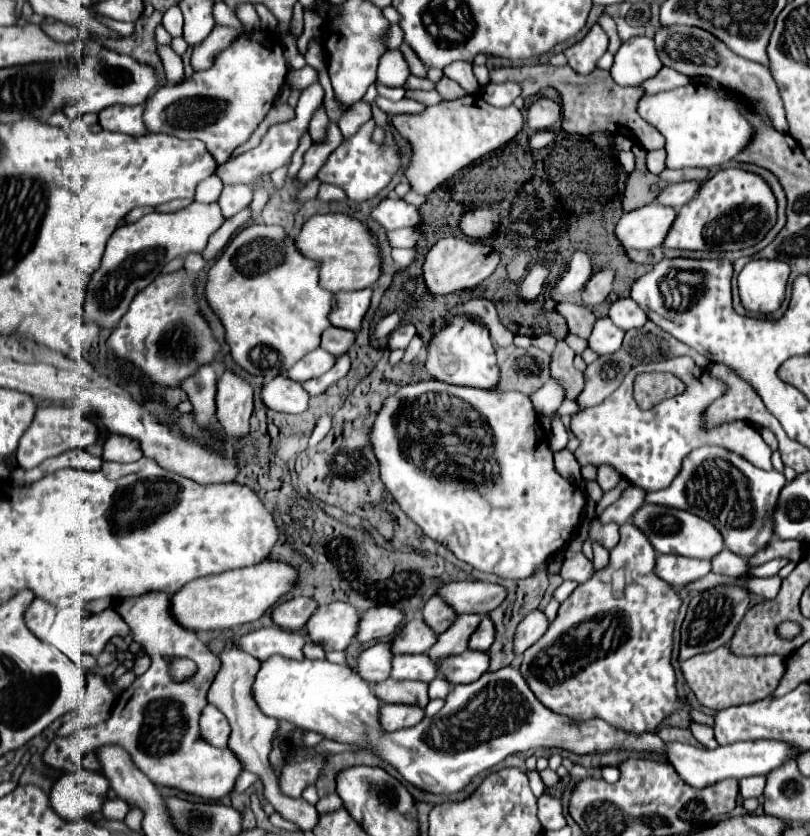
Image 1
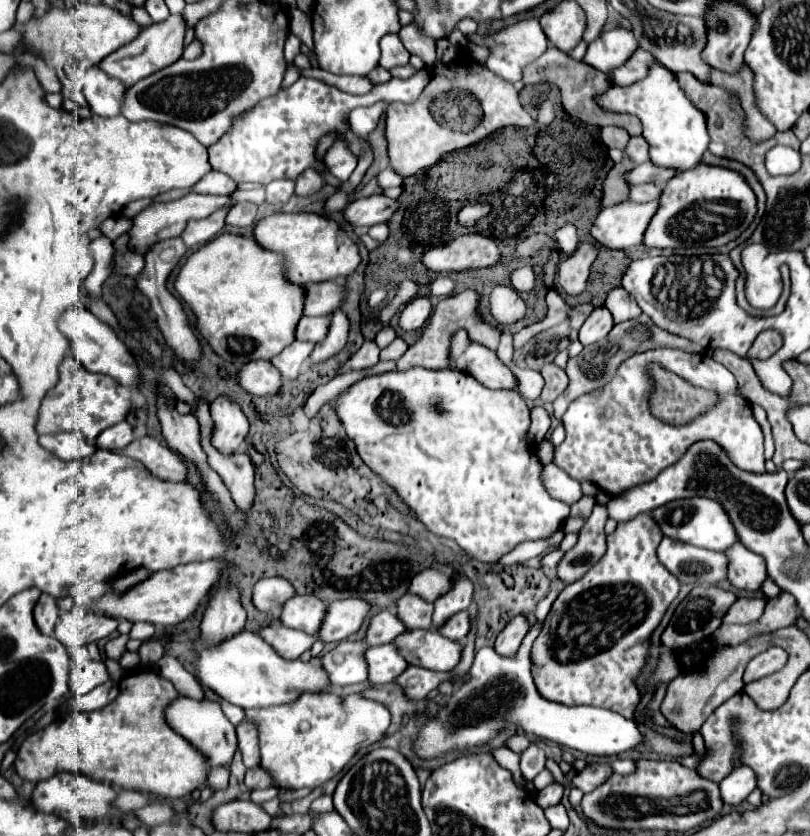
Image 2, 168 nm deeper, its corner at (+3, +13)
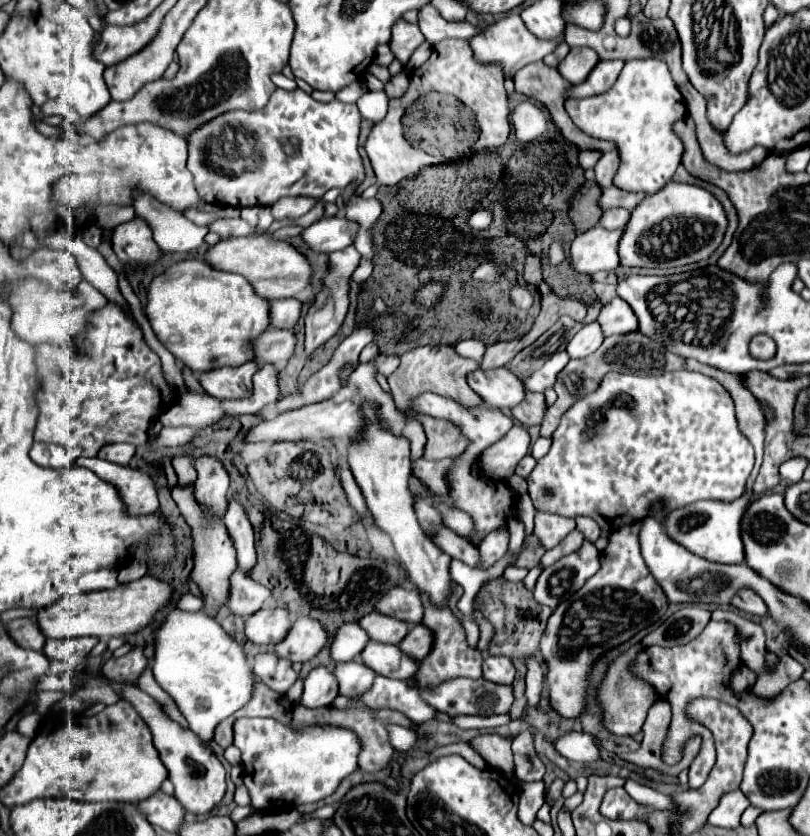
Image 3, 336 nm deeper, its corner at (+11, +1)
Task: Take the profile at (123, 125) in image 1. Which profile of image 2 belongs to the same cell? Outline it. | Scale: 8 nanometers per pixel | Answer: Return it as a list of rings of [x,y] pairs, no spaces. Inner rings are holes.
[[[97,66],[85,72],[85,98],[91,112],[95,112],[97,116],[119,116],[125,92],[127,88],[119,80],[109,78]]]

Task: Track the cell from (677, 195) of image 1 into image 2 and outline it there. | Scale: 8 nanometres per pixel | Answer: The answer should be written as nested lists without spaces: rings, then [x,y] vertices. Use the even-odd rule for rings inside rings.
[[[639,184],[631,188],[629,200],[635,202],[649,202],[649,200],[659,200],[661,198],[661,188],[663,186],[655,186],[655,184]]]

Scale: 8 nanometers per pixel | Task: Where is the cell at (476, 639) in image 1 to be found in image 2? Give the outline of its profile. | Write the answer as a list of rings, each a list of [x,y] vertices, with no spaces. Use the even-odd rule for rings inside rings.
[[[459,612],[457,616],[451,616],[445,626],[439,630],[439,634],[443,634],[445,638],[449,640],[455,640],[455,642],[465,642],[467,640],[467,634],[471,630],[471,612]]]

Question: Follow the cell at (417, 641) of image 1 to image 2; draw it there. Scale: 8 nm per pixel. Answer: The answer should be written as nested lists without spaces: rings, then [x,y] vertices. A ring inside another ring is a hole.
[[[385,610],[385,612],[379,612],[377,616],[371,618],[371,624],[369,624],[365,640],[367,640],[369,646],[389,644],[397,636],[401,636],[401,632],[407,632],[405,624],[401,624],[401,620],[397,620],[397,614]]]

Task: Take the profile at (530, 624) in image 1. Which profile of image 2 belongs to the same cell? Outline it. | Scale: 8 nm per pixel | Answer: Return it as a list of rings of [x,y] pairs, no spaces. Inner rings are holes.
[[[513,616],[513,620],[509,620],[509,624],[497,636],[495,650],[503,656],[513,656],[527,632],[529,632],[527,616]]]

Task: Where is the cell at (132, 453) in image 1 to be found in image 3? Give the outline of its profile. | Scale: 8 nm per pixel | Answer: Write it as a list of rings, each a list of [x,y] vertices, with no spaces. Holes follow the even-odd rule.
[[[107,444],[99,450],[101,460],[121,464],[121,466],[129,466],[133,456],[135,456],[135,446],[133,444]]]

